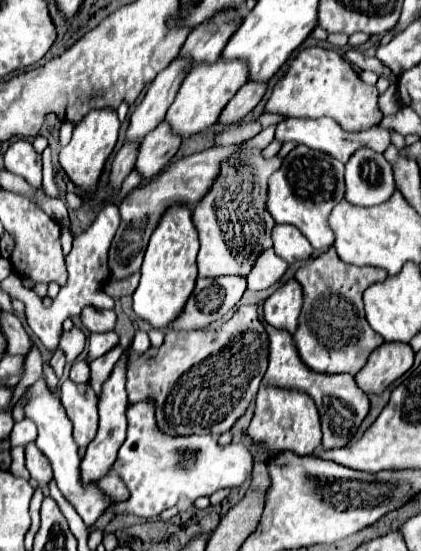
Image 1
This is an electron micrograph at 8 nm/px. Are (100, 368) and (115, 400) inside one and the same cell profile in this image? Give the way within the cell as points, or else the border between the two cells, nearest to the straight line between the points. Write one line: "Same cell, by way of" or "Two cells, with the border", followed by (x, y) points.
Two cells, with the border (98, 399), (101, 395), (101, 388), (109, 379), (113, 368), (123, 354)

